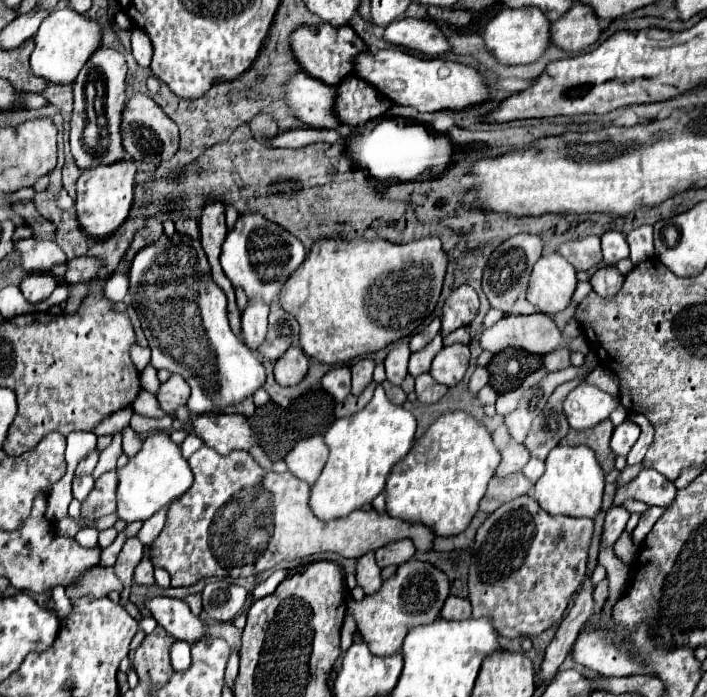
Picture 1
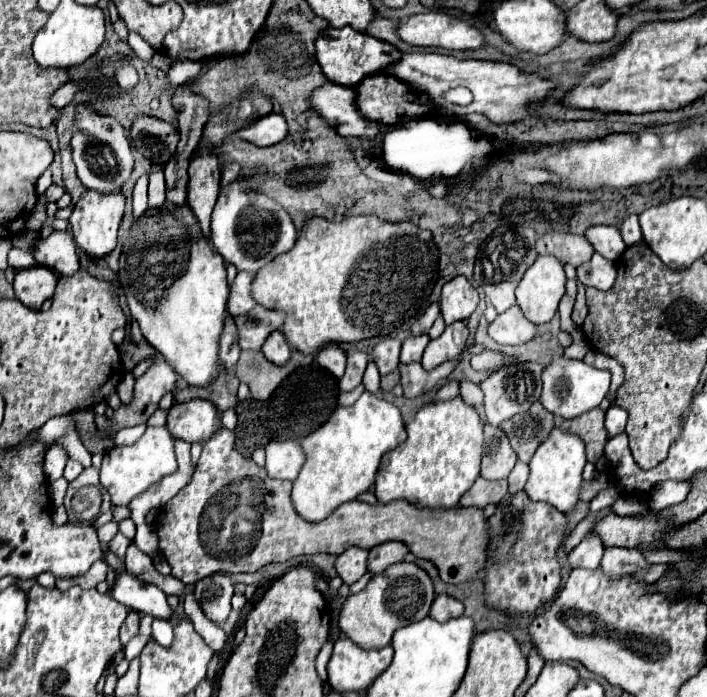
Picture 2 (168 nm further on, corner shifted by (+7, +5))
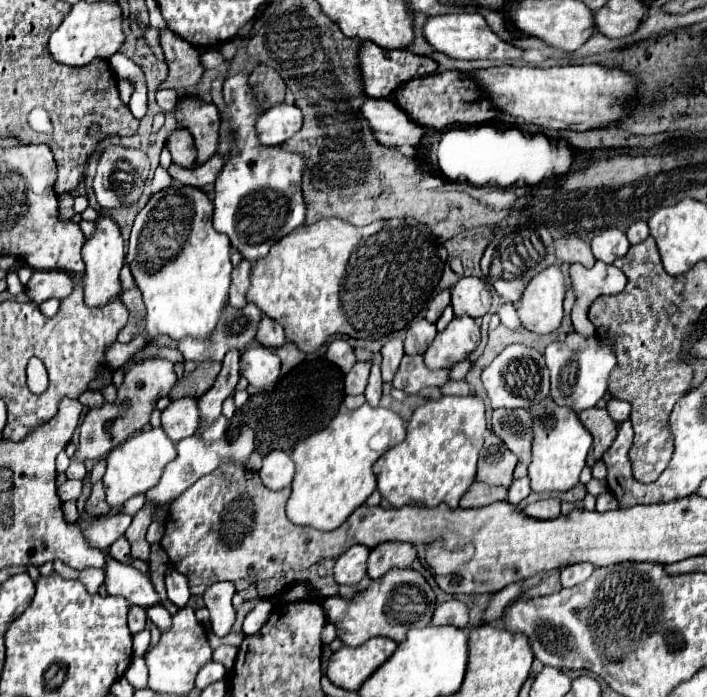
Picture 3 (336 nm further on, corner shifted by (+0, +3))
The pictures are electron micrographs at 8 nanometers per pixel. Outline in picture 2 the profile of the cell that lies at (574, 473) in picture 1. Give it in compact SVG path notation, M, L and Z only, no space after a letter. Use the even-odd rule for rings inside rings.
M555 428L549 438L537 448L529 462L529 480L525 484L525 492L531 500L547 502L555 506L559 512L569 512L577 506L579 494L581 494L581 482L583 482L583 466L585 466L585 444L579 436L561 432Z

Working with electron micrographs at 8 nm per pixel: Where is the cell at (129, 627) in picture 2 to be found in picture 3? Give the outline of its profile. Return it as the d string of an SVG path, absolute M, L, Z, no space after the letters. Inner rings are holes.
M130 606L128 610L128 628L132 634L140 632L146 628L146 610L142 610L140 606Z

